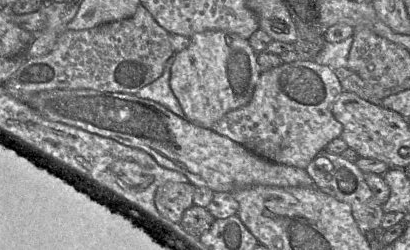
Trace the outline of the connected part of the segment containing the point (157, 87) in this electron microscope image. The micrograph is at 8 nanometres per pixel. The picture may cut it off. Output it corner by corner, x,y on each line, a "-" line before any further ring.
175,54
165,63
162,75
154,82
141,88
136,95
141,98
153,100
165,106
174,114
186,119
186,115
170,87
171,66
174,59

